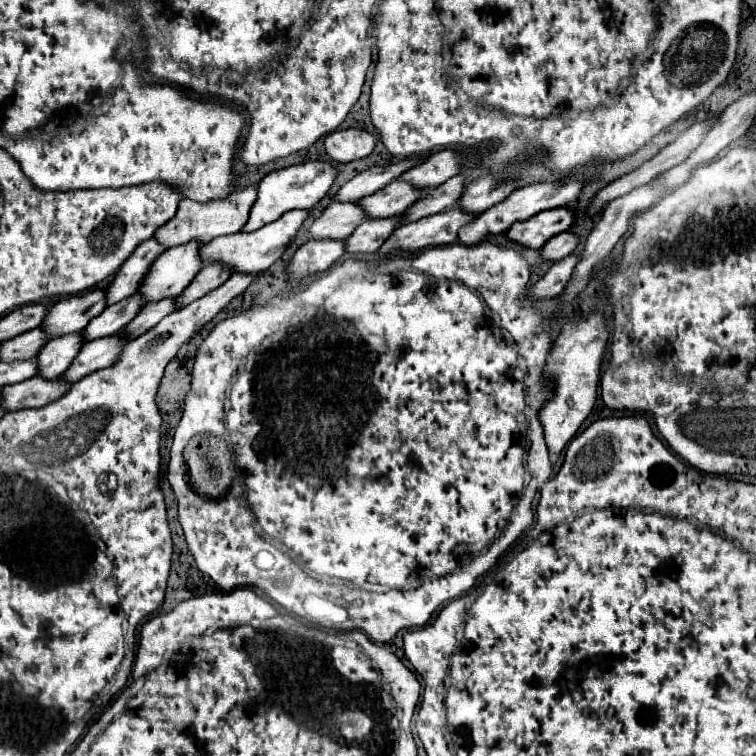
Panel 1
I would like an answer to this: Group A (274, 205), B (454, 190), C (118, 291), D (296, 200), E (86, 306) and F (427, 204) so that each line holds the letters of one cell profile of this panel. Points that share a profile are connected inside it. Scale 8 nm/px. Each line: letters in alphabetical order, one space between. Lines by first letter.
A D
B F
C
E

